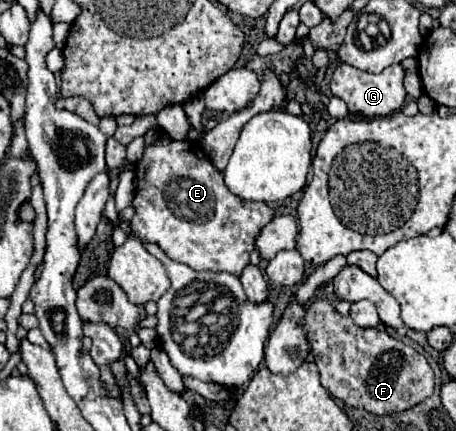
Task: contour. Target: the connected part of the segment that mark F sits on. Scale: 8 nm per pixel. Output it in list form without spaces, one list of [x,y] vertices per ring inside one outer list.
[[[326,299],[316,301],[308,307],[302,325],[310,339],[310,351],[312,351],[314,363],[320,369],[322,387],[326,387],[332,397],[344,401],[346,405],[356,409],[366,409],[368,413],[374,413],[374,415],[388,415],[388,413],[400,413],[400,411],[412,409],[414,405],[422,403],[434,393],[434,371],[428,365],[424,355],[404,345],[402,341],[390,337],[386,331],[360,329],[350,317],[338,315],[336,309]]]

